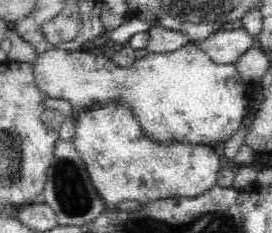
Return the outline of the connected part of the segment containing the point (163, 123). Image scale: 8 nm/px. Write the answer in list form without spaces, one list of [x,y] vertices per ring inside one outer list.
[[[194,43],[174,53],[142,53],[142,59],[128,67],[110,63],[104,55],[52,49],[34,61],[34,77],[48,99],[70,101],[78,113],[114,103],[126,105],[146,137],[162,145],[178,141],[220,149],[252,113],[254,85],[244,83],[234,65],[212,63],[210,55]]]

